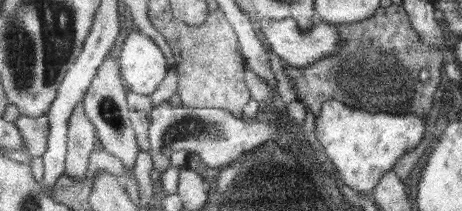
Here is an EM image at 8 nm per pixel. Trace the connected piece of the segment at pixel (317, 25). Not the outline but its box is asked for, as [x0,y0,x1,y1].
[254,16,340,67]

